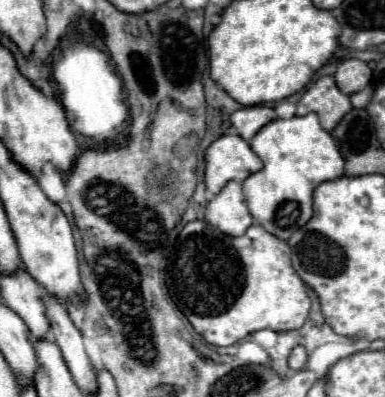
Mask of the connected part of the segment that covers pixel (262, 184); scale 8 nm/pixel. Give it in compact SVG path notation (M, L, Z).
M308 113L304 117L270 121L266 127L262 127L262 131L258 131L258 135L254 135L254 139L250 141L250 147L264 161L264 167L244 181L244 197L246 197L248 211L268 233L276 235L278 239L288 241L294 235L294 231L298 231L300 227L304 227L310 221L312 193L318 187L318 183L334 181L344 175L344 159L332 139L332 135L320 127L318 115L314 115L314 113Z

